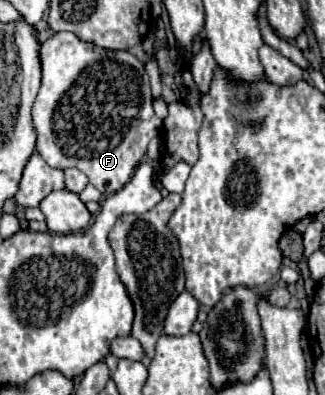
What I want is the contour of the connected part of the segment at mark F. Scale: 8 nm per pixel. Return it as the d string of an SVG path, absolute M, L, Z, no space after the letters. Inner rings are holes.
M57 32L41 44L41 66L43 80L33 104L37 152L49 166L59 170L77 168L101 194L115 194L131 180L135 166L147 154L149 142L161 130L161 120L151 106L149 76L143 62L129 52L105 50L79 40L75 34Z

